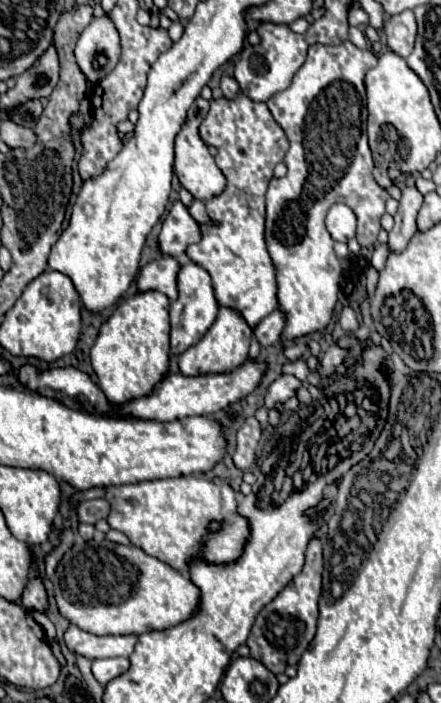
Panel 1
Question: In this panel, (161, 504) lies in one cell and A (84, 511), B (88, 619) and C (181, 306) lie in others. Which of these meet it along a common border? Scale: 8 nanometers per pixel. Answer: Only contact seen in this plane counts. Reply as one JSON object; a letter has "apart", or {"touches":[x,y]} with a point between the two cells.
{"A":{"touches":[110,506]},"B":{"touches":[159,559]},"C":"apart"}

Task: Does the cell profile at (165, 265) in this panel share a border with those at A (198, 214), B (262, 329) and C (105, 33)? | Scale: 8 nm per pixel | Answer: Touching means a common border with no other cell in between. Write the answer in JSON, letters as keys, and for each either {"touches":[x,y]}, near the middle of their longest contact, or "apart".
{"A":"apart","B":"apart","C":"apart"}

